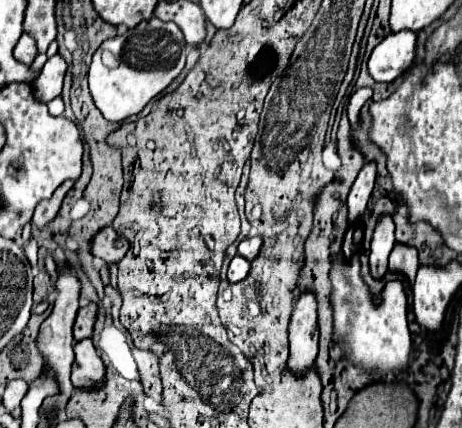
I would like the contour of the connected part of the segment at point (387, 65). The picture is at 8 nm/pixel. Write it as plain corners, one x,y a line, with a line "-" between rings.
409,30
399,34
389,34
383,42
379,42
367,62
367,70
375,82
393,82
401,76
415,58
417,36

